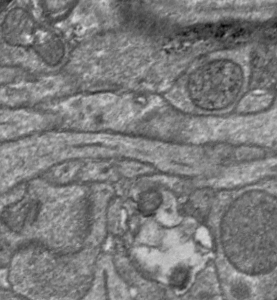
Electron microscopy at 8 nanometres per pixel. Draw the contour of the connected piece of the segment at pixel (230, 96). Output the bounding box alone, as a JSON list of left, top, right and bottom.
[162,41,255,116]

